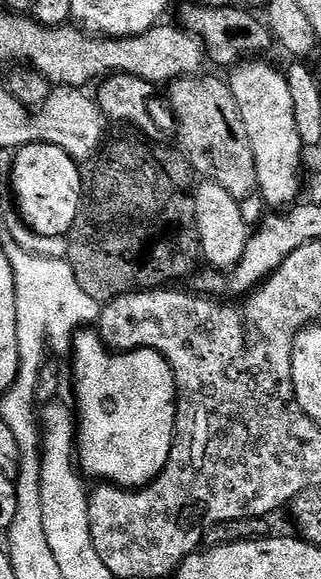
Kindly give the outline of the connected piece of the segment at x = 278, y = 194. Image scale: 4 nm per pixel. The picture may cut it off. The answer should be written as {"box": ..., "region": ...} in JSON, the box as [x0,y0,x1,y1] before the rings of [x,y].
{"box":[227,61,303,209],"region":[[[242,61],[228,72],[227,82],[231,93],[235,97],[235,105],[239,105],[239,117],[243,121],[243,129],[247,129],[247,141],[251,141],[251,153],[255,157],[255,177],[257,191],[267,202],[270,208],[285,209],[298,202],[297,189],[302,188],[303,181],[298,178],[303,165],[303,144],[299,137],[299,129],[295,129],[295,105],[291,102],[291,91],[287,89],[284,74],[276,71],[269,63],[261,61]]]}

